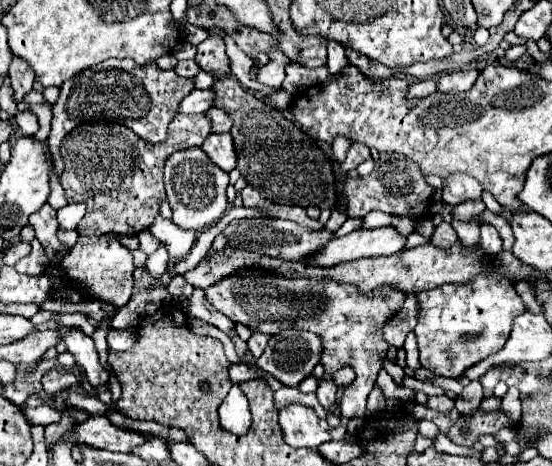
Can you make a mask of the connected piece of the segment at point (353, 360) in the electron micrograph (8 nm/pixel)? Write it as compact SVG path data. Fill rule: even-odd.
M249 269L243 273L235 273L231 277L219 281L217 285L211 285L211 289L205 289L205 297L217 311L231 317L231 321L247 323L253 331L259 331L259 333L275 335L277 331L283 331L283 325L287 325L287 329L303 327L305 331L313 331L313 333L321 335L321 339L323 339L321 363L323 363L325 371L333 373L345 365L351 365L357 373L357 401L349 401L349 403L357 403L357 405L341 405L341 417L351 419L351 417L365 417L367 395L375 385L377 373L381 371L381 359L389 349L387 341L381 339L381 325L383 325L383 321L387 321L387 315L391 317L391 313L395 313L401 307L405 295L395 293L395 289L379 289L379 293L375 293L375 297L363 297L363 295L355 293L355 289L351 289L351 285L335 285L333 281L315 281L315 279L287 281L287 279L271 275L271 273L263 275L257 269Z

